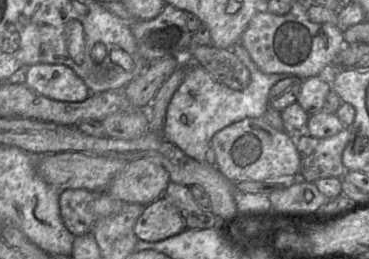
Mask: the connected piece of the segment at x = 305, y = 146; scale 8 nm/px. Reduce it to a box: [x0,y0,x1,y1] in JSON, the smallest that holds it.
[295,128,350,182]

